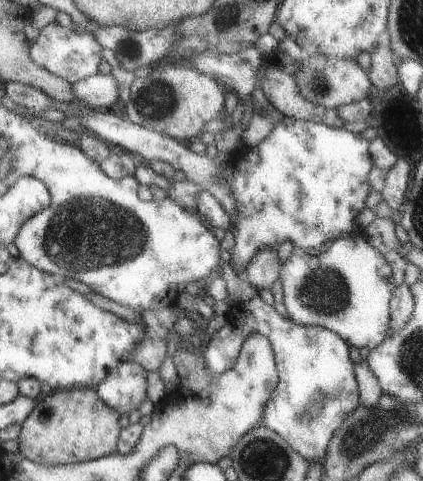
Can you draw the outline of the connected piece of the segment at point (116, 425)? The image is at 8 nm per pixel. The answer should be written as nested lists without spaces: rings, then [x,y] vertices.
[[[74,387],[44,395],[35,411],[22,423],[18,437],[20,452],[27,459],[45,465],[67,465],[117,452],[121,415],[101,399],[96,388]]]

